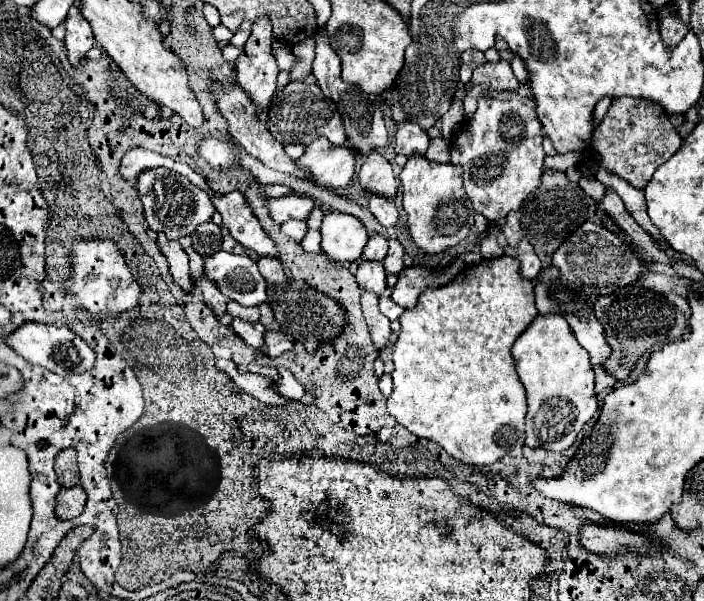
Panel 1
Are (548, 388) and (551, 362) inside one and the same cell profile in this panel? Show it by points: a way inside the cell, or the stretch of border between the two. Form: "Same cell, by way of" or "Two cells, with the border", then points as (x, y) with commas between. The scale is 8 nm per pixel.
Same cell, by way of (549, 375)

